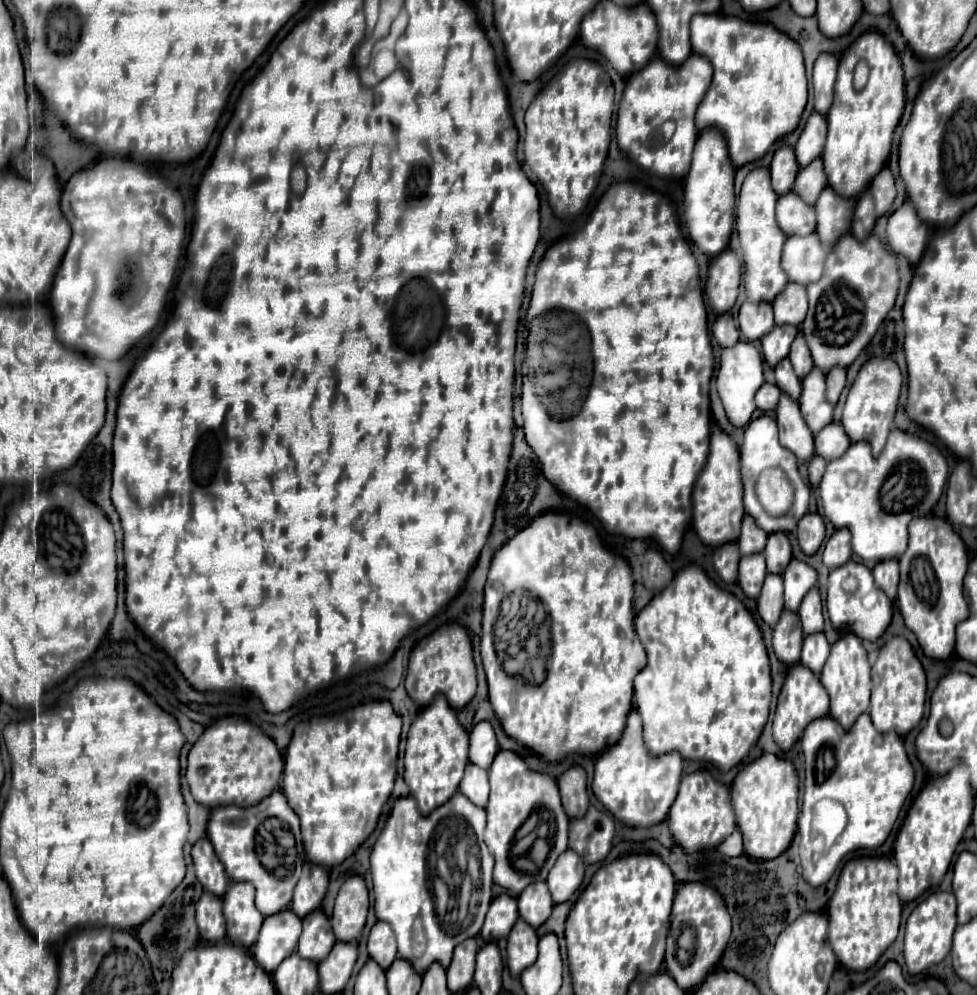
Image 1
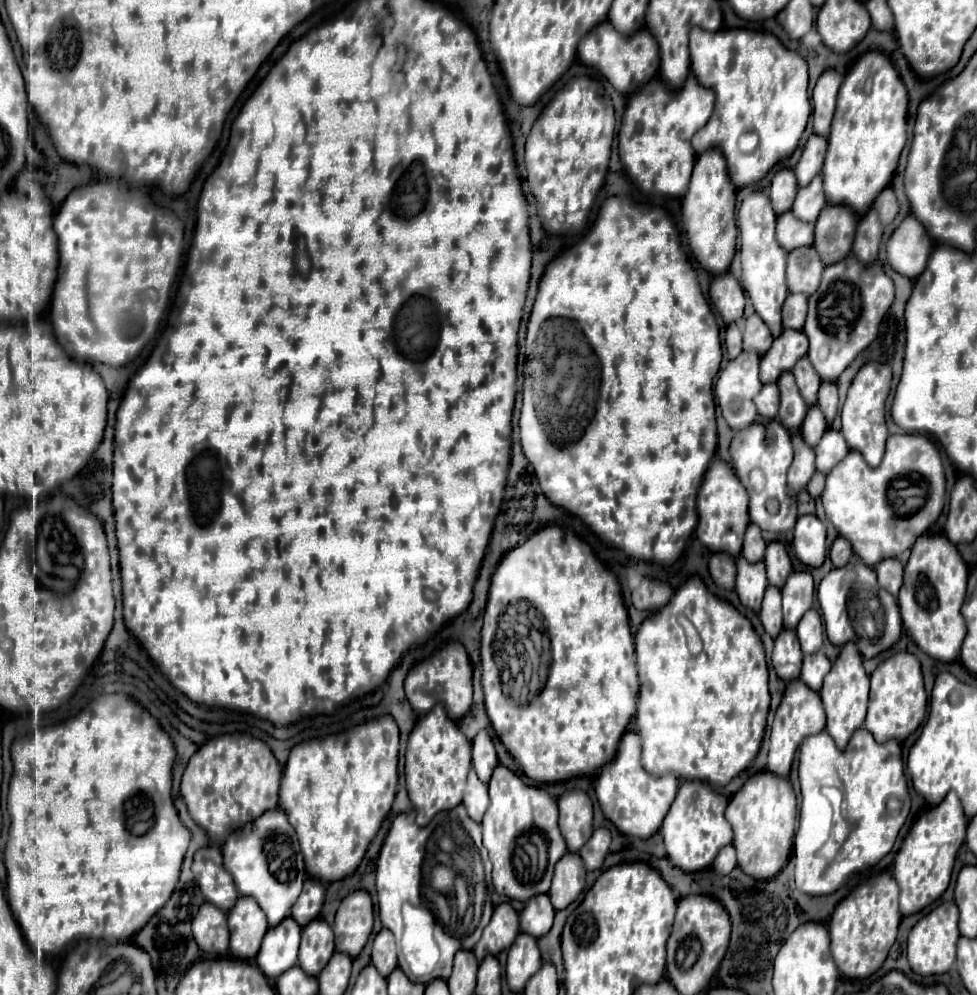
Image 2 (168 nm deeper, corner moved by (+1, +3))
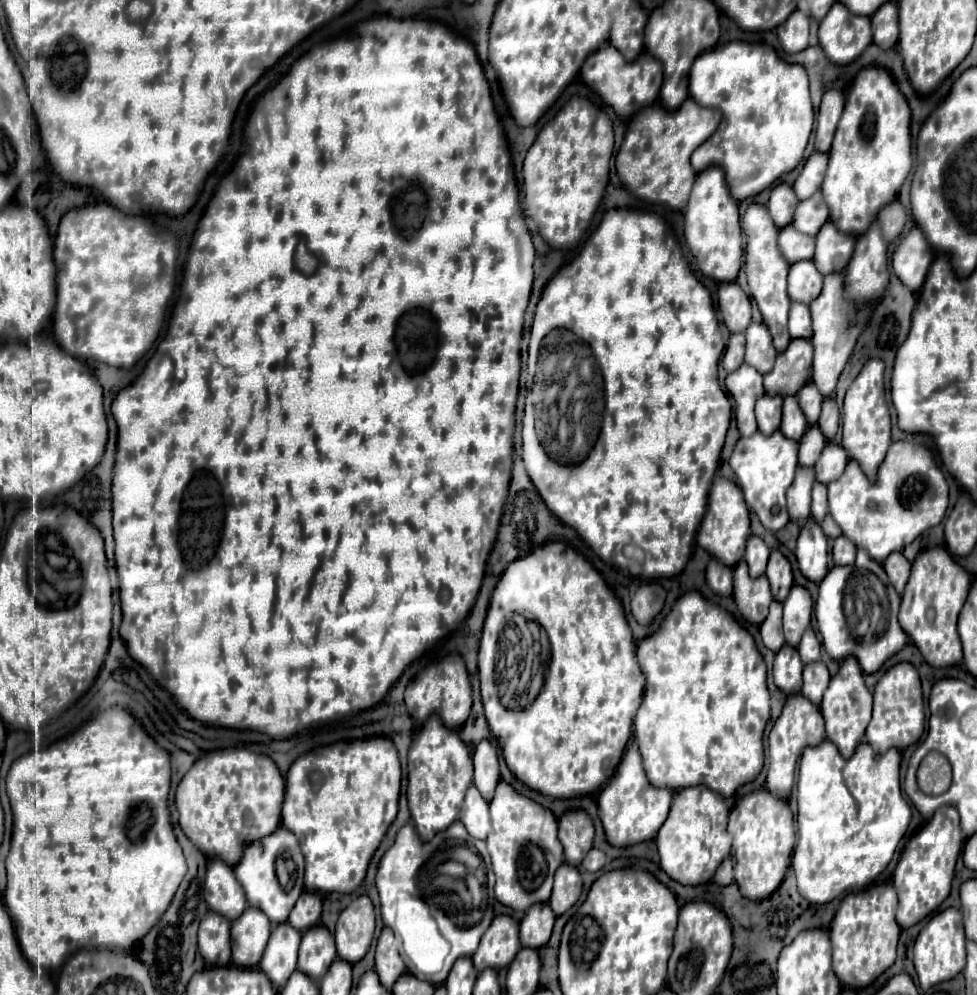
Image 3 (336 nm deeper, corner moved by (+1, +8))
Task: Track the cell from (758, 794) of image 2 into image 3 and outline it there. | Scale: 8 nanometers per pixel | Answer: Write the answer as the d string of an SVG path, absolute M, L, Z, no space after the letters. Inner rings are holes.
M768 790L752 792L740 798L732 808L728 832L732 836L730 858L734 862L734 880L740 886L740 892L744 898L752 898L752 902L768 898L784 880L794 850L796 828L788 802L774 798Z

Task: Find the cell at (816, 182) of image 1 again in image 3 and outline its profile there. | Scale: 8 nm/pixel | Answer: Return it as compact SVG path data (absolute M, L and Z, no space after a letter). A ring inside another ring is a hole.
M816 192L812 198L800 202L800 206L796 208L796 218L792 226L796 226L796 230L800 230L802 234L816 236L824 222L828 222L828 206L822 194Z

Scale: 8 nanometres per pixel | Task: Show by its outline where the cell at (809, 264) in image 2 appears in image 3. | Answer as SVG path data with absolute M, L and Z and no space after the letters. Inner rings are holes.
M804 260L790 266L788 274L788 296L792 302L810 304L822 290L822 274L816 270L814 262Z

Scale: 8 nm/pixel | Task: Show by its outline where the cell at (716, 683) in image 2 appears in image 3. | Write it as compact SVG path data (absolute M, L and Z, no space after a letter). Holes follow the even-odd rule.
M688 592L674 604L660 630L638 644L636 654L646 676L646 692L634 718L634 738L650 784L674 792L704 784L732 798L738 786L752 782L764 766L762 738L770 720L766 664L752 636L726 610L706 602L698 592Z

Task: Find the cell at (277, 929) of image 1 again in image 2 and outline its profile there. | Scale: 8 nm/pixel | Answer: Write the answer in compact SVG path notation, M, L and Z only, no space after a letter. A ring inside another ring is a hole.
M288 917L284 919L284 923L280 923L280 927L268 929L268 935L264 935L264 943L260 945L260 955L256 955L256 965L268 979L278 979L286 969L296 965L298 943L300 943L300 925L292 917Z

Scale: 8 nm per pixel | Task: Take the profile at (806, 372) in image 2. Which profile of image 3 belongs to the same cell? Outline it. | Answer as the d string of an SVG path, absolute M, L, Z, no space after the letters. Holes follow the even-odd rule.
M808 382L800 392L798 392L798 404L806 416L806 422L808 426L814 426L820 418L820 406L822 406L822 396L820 392L816 390L814 382Z

